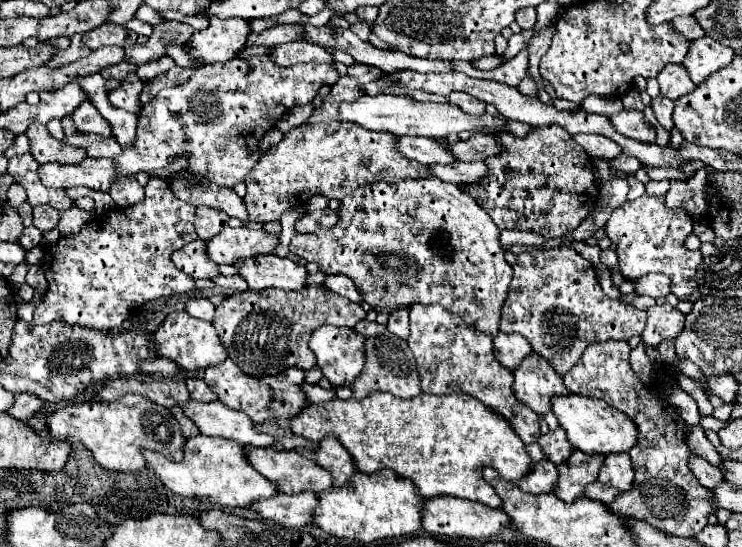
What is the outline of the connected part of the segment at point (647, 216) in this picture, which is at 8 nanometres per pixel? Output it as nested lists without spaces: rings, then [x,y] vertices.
[[[643,194],[637,200],[627,200],[619,206],[611,220],[605,224],[605,232],[619,256],[621,274],[627,278],[641,278],[651,272],[661,272],[671,278],[671,292],[681,300],[699,300],[701,290],[695,280],[697,266],[703,256],[699,250],[685,248],[685,238],[693,232],[693,218],[685,208],[667,208],[665,196]]]

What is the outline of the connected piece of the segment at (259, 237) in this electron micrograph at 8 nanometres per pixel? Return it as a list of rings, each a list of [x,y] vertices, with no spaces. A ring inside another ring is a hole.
[[[247,226],[225,228],[219,236],[207,240],[207,254],[217,264],[235,264],[237,260],[257,254],[273,254],[279,244],[277,234],[261,230],[249,230]]]

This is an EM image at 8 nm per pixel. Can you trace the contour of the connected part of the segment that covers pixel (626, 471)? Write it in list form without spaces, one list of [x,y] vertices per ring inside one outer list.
[[[615,454],[605,456],[605,464],[601,466],[601,472],[599,472],[601,484],[613,486],[625,492],[625,490],[631,490],[633,480],[635,480],[635,470],[633,470],[629,454],[627,456],[615,456]]]

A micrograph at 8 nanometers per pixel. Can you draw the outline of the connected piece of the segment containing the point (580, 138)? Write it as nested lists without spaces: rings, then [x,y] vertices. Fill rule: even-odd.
[[[577,134],[575,142],[591,156],[591,158],[605,158],[605,160],[613,160],[621,154],[621,148],[605,136],[597,136],[597,134]]]

